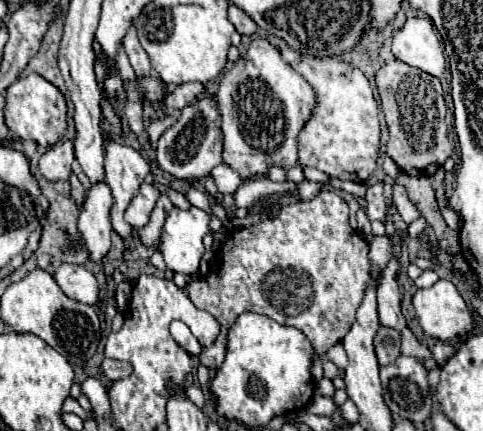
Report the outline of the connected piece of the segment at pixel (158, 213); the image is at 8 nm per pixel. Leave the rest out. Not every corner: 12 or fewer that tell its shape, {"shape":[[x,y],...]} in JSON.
{"shape":[[166,194],[158,198],[150,222],[138,230],[138,240],[158,248],[162,224],[170,208]]}

